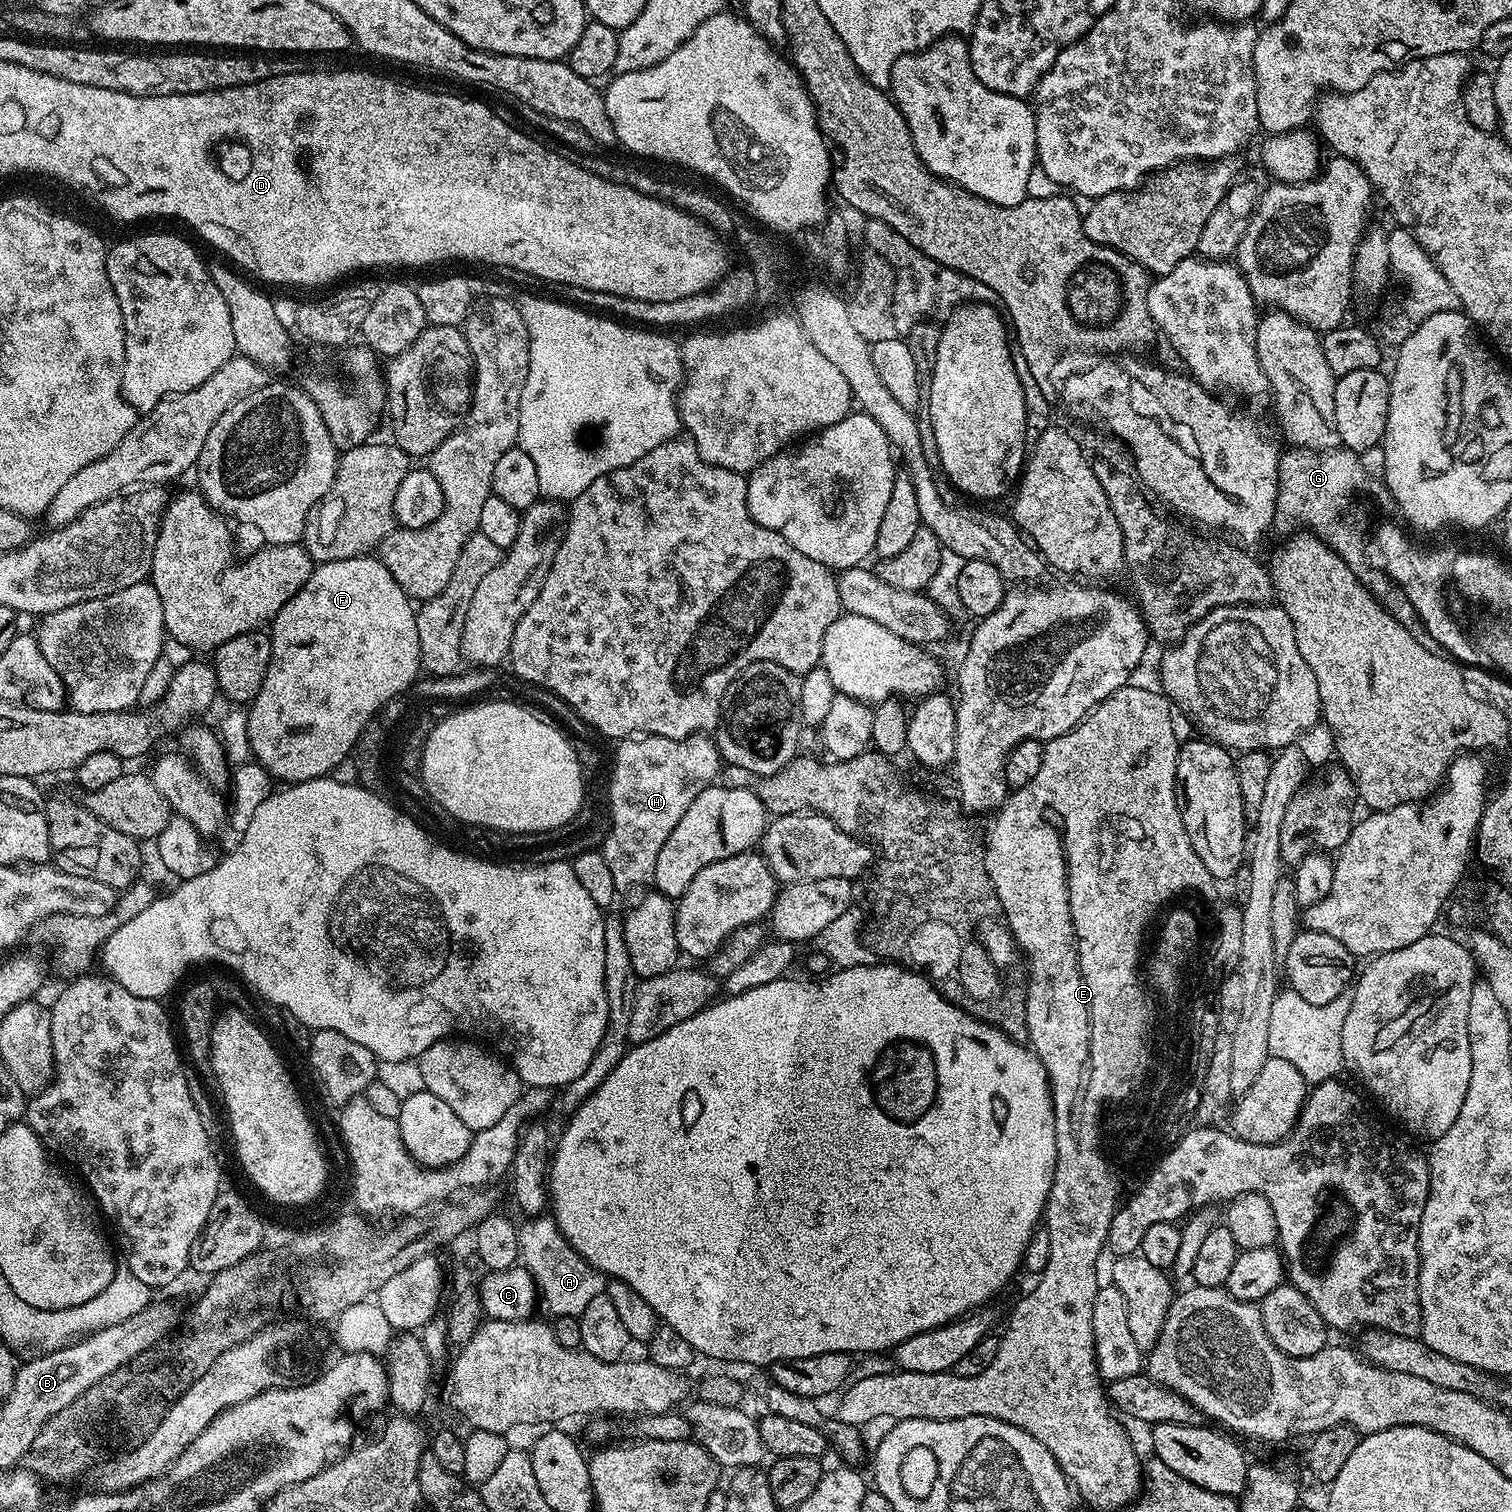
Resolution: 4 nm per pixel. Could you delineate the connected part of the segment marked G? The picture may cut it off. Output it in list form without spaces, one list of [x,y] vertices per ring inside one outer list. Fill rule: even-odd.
[[[1288,446],[1281,451],[1278,462],[1278,498],[1276,499],[1276,513],[1272,519],[1272,528],[1281,532],[1281,537],[1287,538],[1301,528],[1311,530],[1315,535],[1333,548],[1339,556],[1345,560],[1355,561],[1355,556],[1365,555],[1366,540],[1360,537],[1360,532],[1352,528],[1348,520],[1344,520],[1347,512],[1352,512],[1356,504],[1372,504],[1377,500],[1380,504],[1388,504],[1392,495],[1386,487],[1383,479],[1376,479],[1367,473],[1357,453],[1351,452],[1346,447],[1330,448],[1326,452],[1315,452],[1309,448],[1297,448]]]

